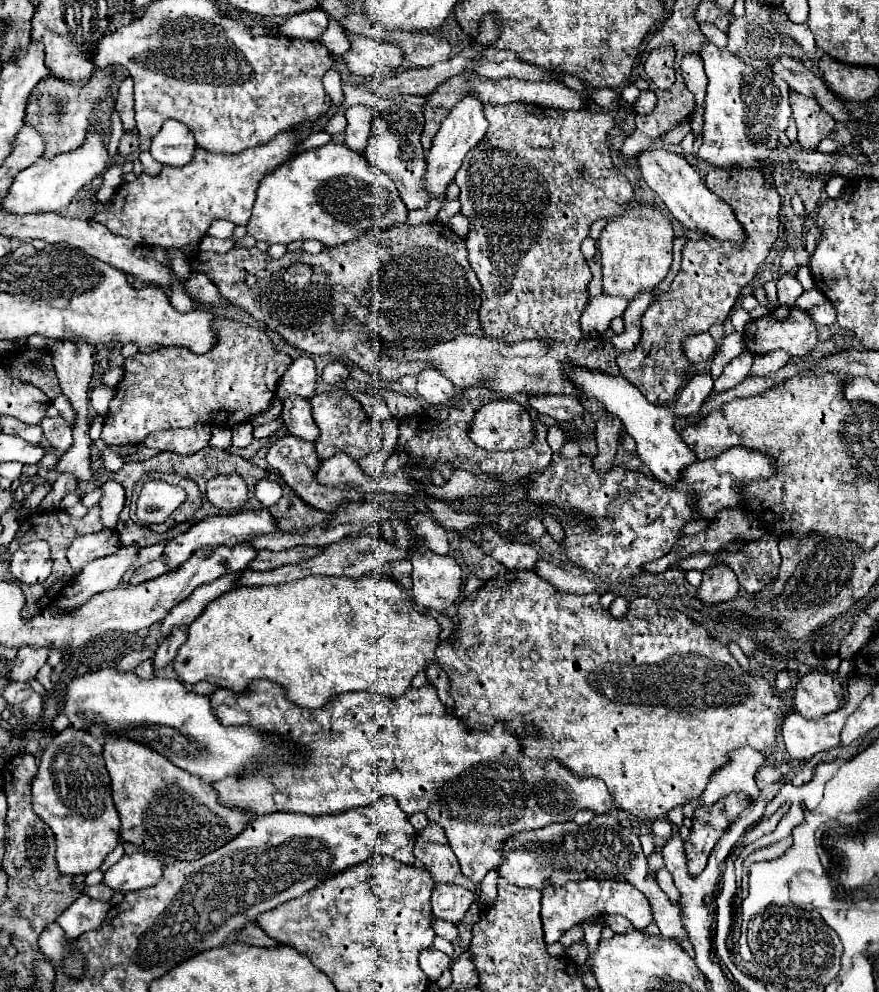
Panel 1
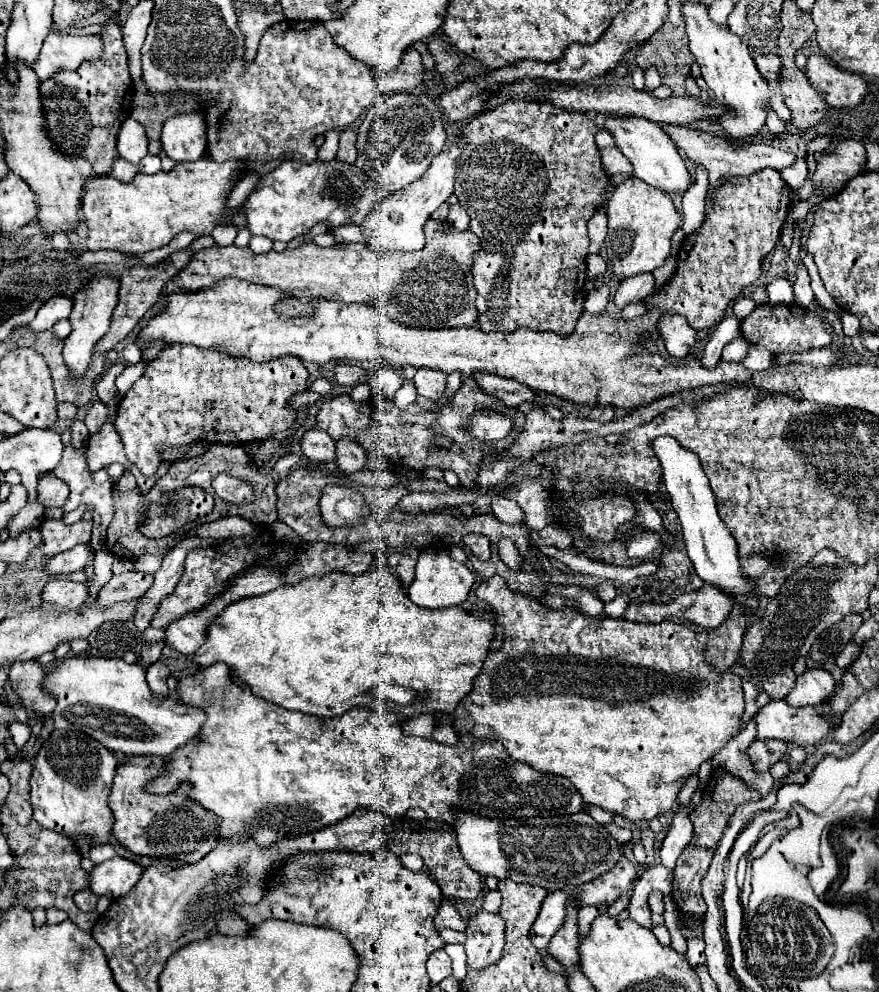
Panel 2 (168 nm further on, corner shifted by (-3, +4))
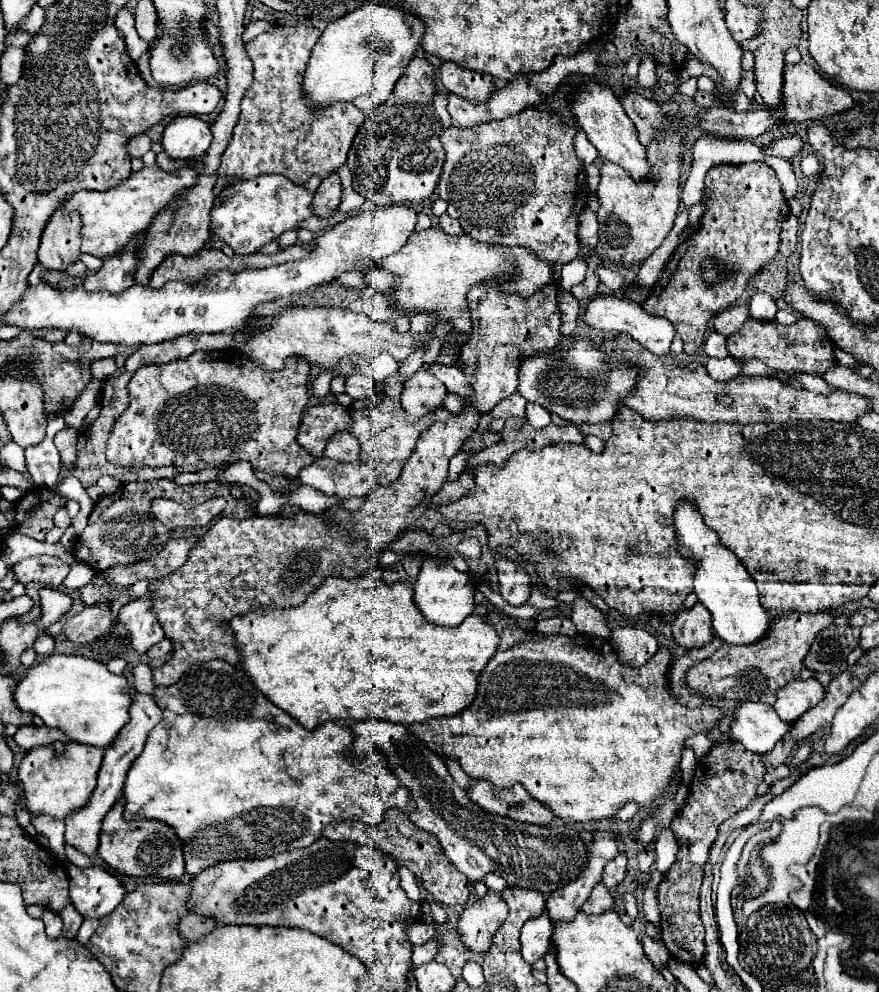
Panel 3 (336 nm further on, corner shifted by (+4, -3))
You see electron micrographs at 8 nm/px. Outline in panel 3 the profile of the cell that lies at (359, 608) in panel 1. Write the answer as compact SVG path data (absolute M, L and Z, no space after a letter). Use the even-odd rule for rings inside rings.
M374 575L356 577L352 581L338 579L338 577L328 577L316 591L312 591L306 597L304 603L300 603L296 607L288 607L288 609L260 607L260 609L256 609L252 613L232 617L230 619L230 627L234 631L236 647L240 651L240 663L238 663L238 667L244 673L250 675L250 681L258 687L258 691L262 691L276 707L280 707L282 711L286 711L288 715L292 715L306 729L314 729L314 727L318 727L318 725L322 725L322 723L326 723L330 719L364 721L364 719L378 717L382 721L392 721L392 723L400 723L400 725L412 725L412 723L424 723L430 717L448 717L448 715L460 713L462 709L466 709L474 701L478 673L484 669L484 665L488 663L488 659L496 653L496 645L500 641L498 635L496 635L496 631L480 615L468 615L456 627L438 627L438 625L428 623L422 617L422 613L414 607L410 581L398 581L394 585L388 585L388 583L384 583L382 579L378 579Z

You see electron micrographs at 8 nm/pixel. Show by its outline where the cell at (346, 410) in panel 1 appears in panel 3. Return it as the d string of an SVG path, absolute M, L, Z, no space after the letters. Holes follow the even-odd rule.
M316 403L308 407L296 439L312 457L318 459L324 457L324 447L332 435L348 431L350 423L350 413L340 403Z

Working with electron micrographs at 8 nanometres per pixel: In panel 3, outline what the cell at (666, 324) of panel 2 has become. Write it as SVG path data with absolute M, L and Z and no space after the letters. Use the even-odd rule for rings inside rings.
M596 297L594 301L590 301L586 305L586 313L584 313L584 321L596 329L602 331L618 331L618 333L628 333L630 337L634 337L642 347L646 347L650 353L664 357L670 351L672 339L676 335L674 325L670 325L670 321L666 317L654 317L648 315L640 303L630 301L630 299L618 299L618 297Z

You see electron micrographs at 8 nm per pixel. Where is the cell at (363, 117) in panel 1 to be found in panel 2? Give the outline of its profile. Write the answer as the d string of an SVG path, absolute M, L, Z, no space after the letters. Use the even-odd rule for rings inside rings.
M345 130L345 132L341 132L339 150L337 150L335 160L345 162L345 164L353 164L353 162L355 162L355 156L357 156L355 140L357 140L357 132L355 132L355 130Z

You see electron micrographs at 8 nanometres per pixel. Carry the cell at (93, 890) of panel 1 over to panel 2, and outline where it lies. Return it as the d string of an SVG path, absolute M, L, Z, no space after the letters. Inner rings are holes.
M81 890L75 896L75 906L83 912L93 912L97 906L97 896L93 896L93 892L89 892L89 890Z

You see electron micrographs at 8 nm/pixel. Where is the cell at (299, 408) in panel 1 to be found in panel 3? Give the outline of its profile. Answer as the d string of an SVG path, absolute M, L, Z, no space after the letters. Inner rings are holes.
M328 457L316 459L298 475L300 483L320 489L326 495L356 497L368 495L378 485L378 473L368 463L336 463Z

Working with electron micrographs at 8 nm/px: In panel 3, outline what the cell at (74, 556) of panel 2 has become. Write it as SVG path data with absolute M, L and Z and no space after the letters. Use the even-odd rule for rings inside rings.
M36 555L36 557L22 559L12 567L12 571L14 571L14 577L24 585L30 581L42 581L46 585L58 587L66 579L70 565L58 557Z

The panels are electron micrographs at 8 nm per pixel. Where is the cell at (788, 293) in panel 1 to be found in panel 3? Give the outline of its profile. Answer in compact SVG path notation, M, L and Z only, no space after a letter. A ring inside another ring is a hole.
M760 291L750 299L750 317L754 317L754 319L772 321L776 317L776 311L778 311L776 301L768 293Z

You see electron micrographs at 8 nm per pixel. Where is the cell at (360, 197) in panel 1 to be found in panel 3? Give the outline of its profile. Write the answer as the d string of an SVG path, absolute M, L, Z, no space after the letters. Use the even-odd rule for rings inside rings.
M262 175L250 181L236 181L230 187L226 187L220 195L222 201L218 201L212 207L212 231L224 241L228 243L236 255L246 255L246 253L254 253L258 251L262 245L278 239L284 231L298 231L300 223L308 217L314 215L312 211L312 197L314 193L308 191L304 185L296 185L290 183L290 179L286 179L284 175Z

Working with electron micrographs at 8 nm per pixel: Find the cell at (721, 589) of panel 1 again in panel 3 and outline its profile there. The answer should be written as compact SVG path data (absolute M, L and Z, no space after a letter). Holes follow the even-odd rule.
M696 603L692 609L682 609L672 623L672 635L678 641L678 645L686 649L710 643L710 611L706 611L700 603Z

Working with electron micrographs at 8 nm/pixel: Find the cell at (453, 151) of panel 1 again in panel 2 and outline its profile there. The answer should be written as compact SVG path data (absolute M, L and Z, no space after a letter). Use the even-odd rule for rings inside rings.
M453 142L449 150L441 152L441 156L433 160L433 164L429 166L429 172L425 172L421 180L381 200L375 206L375 210L365 218L365 222L359 226L365 236L363 246L367 246L375 254L421 250L425 246L425 236L423 236L425 222L453 194L453 176L455 176L455 166L459 156L461 156L461 144Z

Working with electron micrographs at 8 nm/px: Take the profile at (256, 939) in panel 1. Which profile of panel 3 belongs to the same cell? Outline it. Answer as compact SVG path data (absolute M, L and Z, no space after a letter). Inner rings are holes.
M186 915L180 919L178 923L178 931L180 935L184 935L186 941L196 941L196 939L204 939L204 935L212 933L216 929L216 921L210 917L202 917L202 915Z

